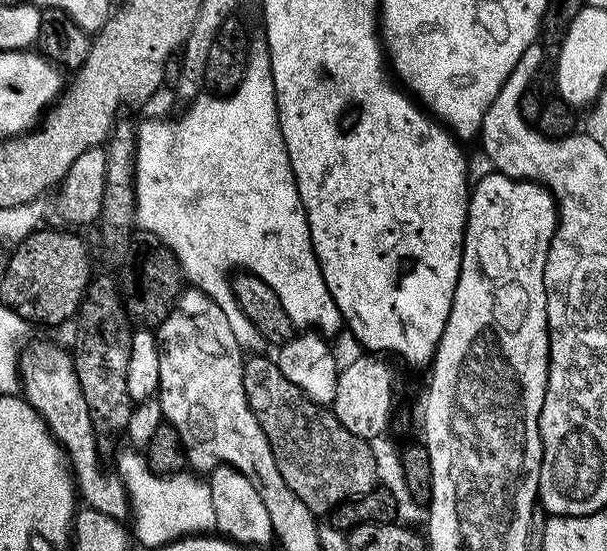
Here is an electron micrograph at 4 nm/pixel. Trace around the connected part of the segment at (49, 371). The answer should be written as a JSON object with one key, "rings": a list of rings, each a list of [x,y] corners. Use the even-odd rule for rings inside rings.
{"rings":[[[59,350],[45,352],[42,356],[24,355],[20,359],[20,383],[22,397],[45,419],[56,442],[63,447],[80,499],[84,499],[92,510],[105,512],[119,521],[126,519],[130,515],[127,490],[119,480],[108,484],[101,470],[92,418],[74,370],[72,355]]]}

